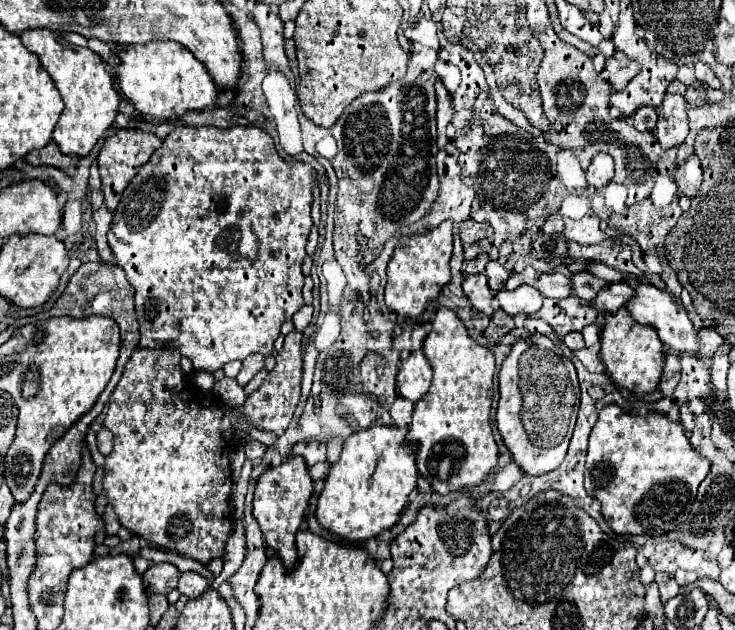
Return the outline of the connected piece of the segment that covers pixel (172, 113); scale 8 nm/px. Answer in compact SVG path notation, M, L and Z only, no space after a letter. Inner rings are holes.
M178 42L130 44L116 50L116 56L120 58L120 64L114 76L120 92L140 114L150 116L152 120L174 120L188 110L204 110L218 98L218 88L206 68Z

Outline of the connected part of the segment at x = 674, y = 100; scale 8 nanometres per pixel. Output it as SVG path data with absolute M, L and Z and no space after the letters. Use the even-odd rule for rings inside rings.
M666 94L662 106L658 108L658 124L654 136L658 138L664 150L674 148L686 140L688 118L686 118L686 100L678 94Z

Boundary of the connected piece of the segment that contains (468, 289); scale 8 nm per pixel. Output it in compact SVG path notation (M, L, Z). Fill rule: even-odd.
M474 274L474 276L466 276L464 280L464 296L472 302L472 306L486 314L488 318L494 314L494 308L492 308L492 298L494 298L494 292L490 290L488 286L488 280L484 274Z

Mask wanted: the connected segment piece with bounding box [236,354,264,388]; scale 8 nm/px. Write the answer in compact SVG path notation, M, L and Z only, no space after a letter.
M252 354L252 356L244 358L242 368L240 368L238 376L236 376L236 382L244 388L262 370L262 366L264 366L264 356L260 356L260 354Z

